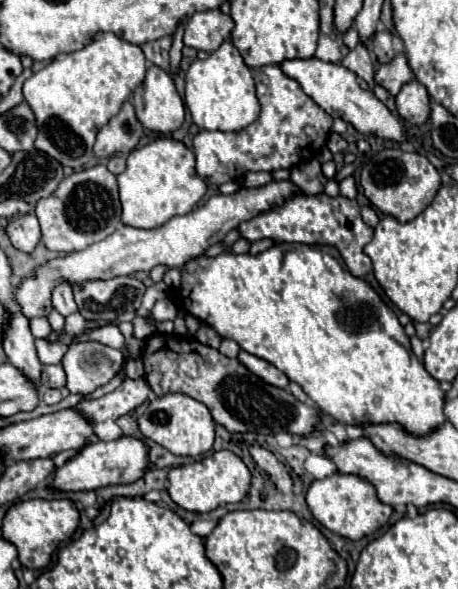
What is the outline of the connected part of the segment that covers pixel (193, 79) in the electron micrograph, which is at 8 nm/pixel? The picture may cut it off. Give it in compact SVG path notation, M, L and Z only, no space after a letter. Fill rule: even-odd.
M225 40L219 50L203 60L195 60L185 76L185 106L191 120L205 130L237 132L255 122L259 116L259 100L255 96L255 82L251 68L243 62L239 50Z

